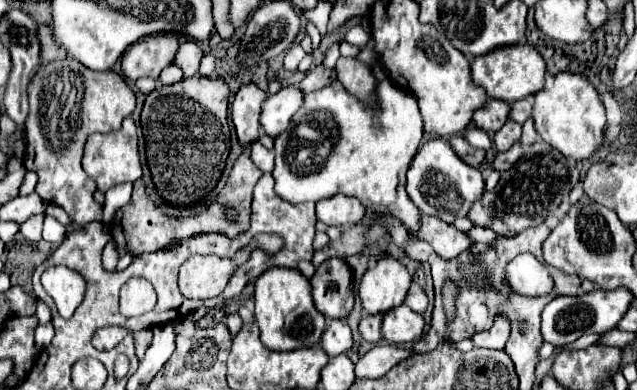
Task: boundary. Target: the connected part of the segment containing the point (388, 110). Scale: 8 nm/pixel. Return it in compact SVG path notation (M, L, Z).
M384 79L376 83L376 103L378 109L366 107L356 95L348 93L340 81L326 85L324 89L312 91L304 95L302 107L292 117L286 135L278 135L274 141L276 151L276 165L274 165L274 179L276 179L276 193L286 199L288 203L304 203L304 201L322 201L330 195L342 193L350 197L358 197L366 209L376 215L392 215L402 221L404 227L418 227L420 213L410 203L406 195L406 171L410 159L416 155L422 143L422 115L418 111L416 99L392 83Z

